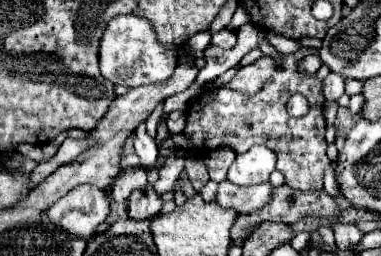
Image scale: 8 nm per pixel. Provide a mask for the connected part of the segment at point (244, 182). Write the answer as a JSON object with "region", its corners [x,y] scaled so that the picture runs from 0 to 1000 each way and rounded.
{"region":[[[661,570],[646,602],[619,609],[598,664],[598,703],[625,727],[656,727],[698,711],[724,656],[724,602],[698,570]]]}

